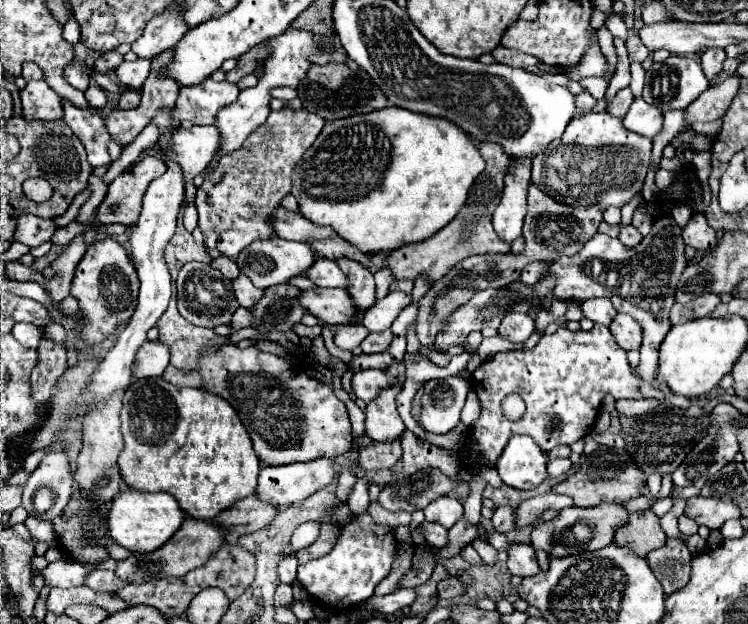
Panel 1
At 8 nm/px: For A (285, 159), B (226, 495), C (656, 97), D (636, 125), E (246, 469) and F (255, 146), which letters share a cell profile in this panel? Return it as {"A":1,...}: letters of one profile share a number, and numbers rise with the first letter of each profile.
{"A":1,"B":2,"C":3,"D":4,"E":2,"F":1}

